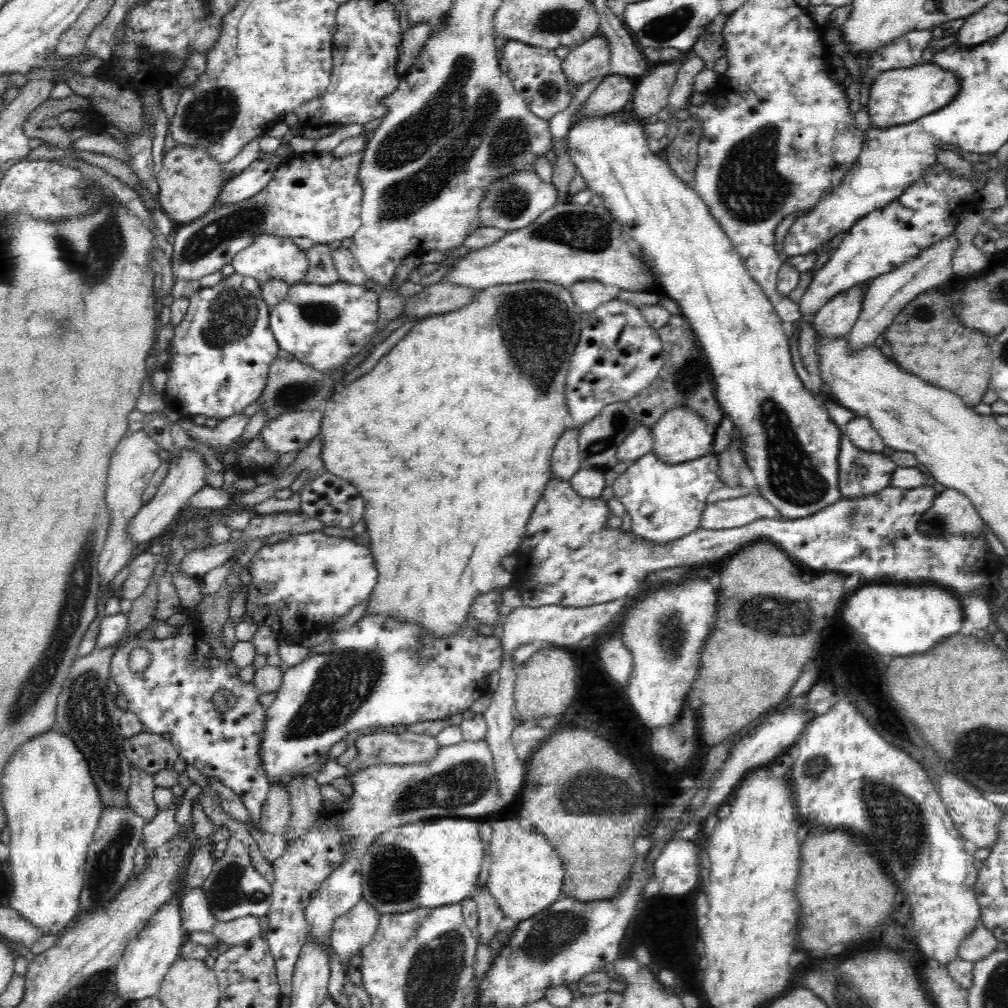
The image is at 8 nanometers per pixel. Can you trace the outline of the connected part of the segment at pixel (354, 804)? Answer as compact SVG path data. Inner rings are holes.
M485 738L476 742L462 740L452 746L438 746L434 756L426 762L410 764L382 764L369 766L351 776L353 792L350 808L338 816L338 831L344 860L313 893L305 909L309 937L319 944L329 957L330 977L327 992L330 999L348 1006L343 991L347 982L346 968L332 947L334 920L349 912L361 899L363 878L361 858L382 833L393 828L434 818L474 818L484 820L499 809L499 786L492 751Z

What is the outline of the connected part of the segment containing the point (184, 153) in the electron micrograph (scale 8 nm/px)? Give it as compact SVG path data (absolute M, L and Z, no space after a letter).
M176 143L170 150L164 152L162 166L156 178L162 210L178 223L190 223L214 208L227 178L222 164L214 160L207 150L201 146Z

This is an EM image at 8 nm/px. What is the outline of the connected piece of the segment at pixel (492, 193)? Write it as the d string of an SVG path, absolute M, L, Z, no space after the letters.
M535 171L512 173L509 177L501 178L485 192L479 206L479 216L482 226L496 227L502 230L515 231L535 222L546 210L556 202L556 189L552 183L544 183Z

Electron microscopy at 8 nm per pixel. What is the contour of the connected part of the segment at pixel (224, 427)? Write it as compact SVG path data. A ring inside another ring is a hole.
M240 410L230 417L220 419L218 427L213 431L207 430L205 426L197 426L189 419L179 423L189 437L198 437L200 441L206 441L206 444L210 444L214 449L228 450L230 442L241 437L249 421L249 416Z

